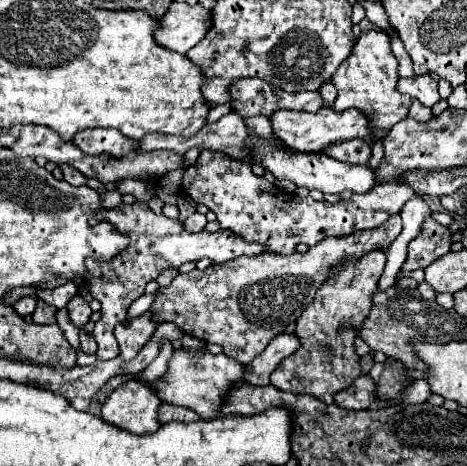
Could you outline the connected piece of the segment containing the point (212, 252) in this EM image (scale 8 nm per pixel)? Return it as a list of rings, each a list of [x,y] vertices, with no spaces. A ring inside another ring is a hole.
[[[121,202],[117,208],[99,212],[91,224],[101,222],[101,220],[111,220],[111,224],[119,230],[119,232],[127,232],[127,236],[131,238],[131,244],[125,252],[121,252],[119,256],[115,256],[111,262],[93,262],[87,260],[87,284],[91,290],[91,296],[97,298],[101,302],[101,318],[95,324],[93,336],[97,340],[97,356],[101,360],[111,360],[115,356],[119,356],[119,346],[117,340],[113,336],[113,328],[121,322],[125,322],[125,314],[129,304],[139,298],[145,292],[145,284],[155,280],[161,270],[175,266],[179,268],[183,262],[195,262],[201,258],[209,258],[211,262],[229,262],[233,258],[239,256],[259,256],[265,254],[265,248],[259,248],[259,244],[247,244],[247,240],[239,240],[239,236],[235,236],[233,232],[227,230],[217,230],[217,232],[197,232],[191,234],[187,232],[177,220],[171,220],[167,216],[157,216],[147,204],[143,202],[133,202],[133,204],[125,204]]]

